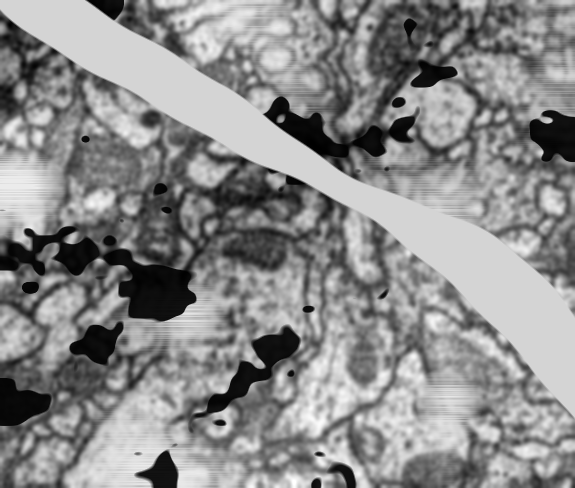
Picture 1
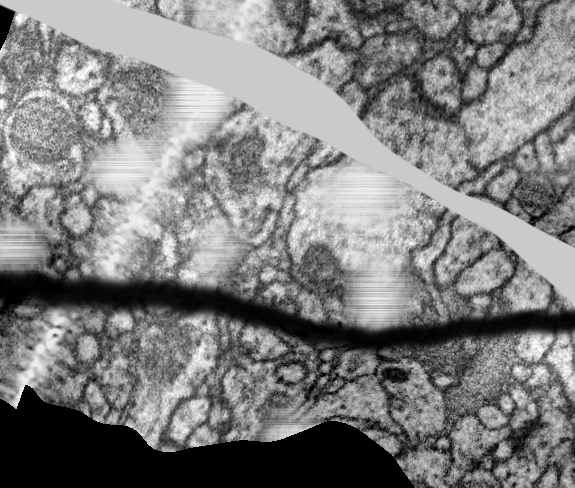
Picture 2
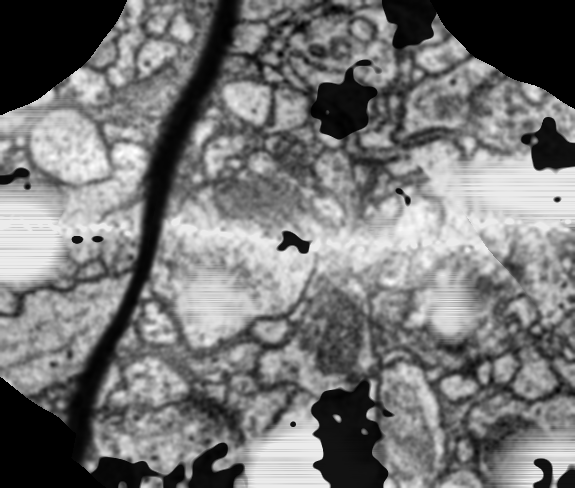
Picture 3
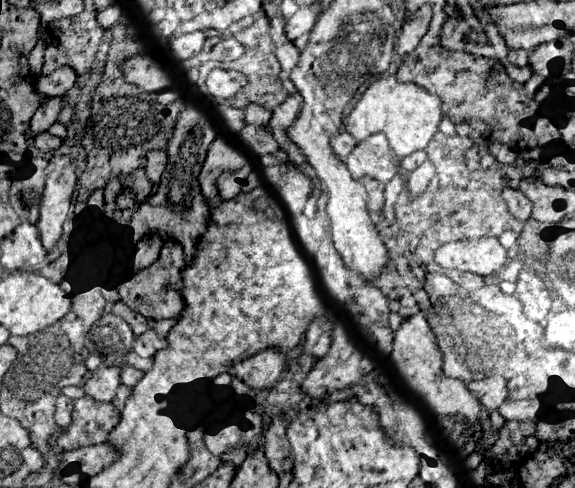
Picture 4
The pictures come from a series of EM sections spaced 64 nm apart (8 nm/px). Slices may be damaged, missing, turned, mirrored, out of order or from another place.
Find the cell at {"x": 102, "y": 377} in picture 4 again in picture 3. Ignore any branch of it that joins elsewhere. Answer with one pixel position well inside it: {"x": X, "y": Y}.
{"x": 85, "y": 246}

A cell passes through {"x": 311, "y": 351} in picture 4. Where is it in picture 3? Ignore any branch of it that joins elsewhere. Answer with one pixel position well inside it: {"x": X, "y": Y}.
{"x": 268, "y": 334}

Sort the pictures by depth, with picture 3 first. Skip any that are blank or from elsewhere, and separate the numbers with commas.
3, 2, 1, 4

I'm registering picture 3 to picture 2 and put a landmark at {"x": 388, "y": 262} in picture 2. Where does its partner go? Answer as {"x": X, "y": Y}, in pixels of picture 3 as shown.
{"x": 205, "y": 210}

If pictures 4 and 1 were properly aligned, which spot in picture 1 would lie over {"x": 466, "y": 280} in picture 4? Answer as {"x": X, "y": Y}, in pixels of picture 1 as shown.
{"x": 464, "y": 321}

